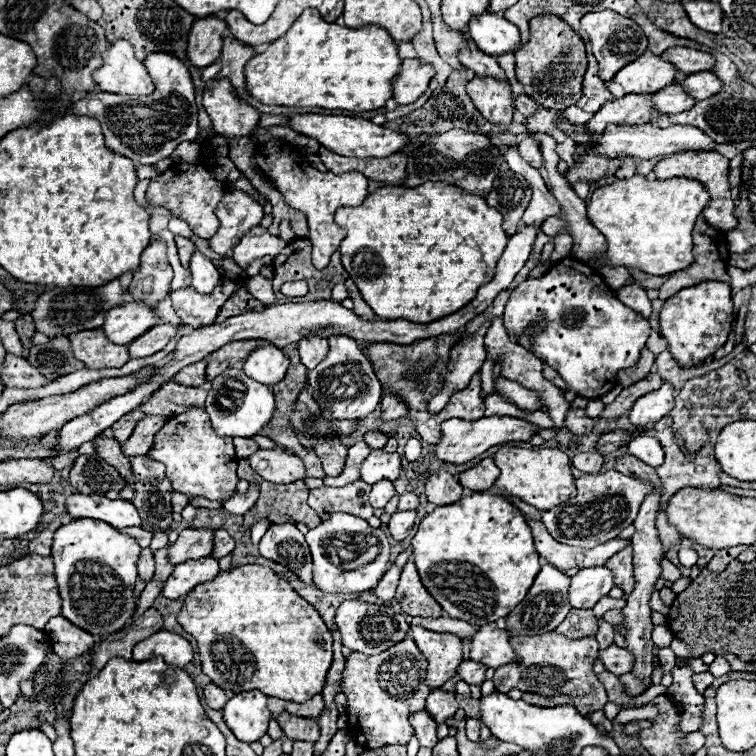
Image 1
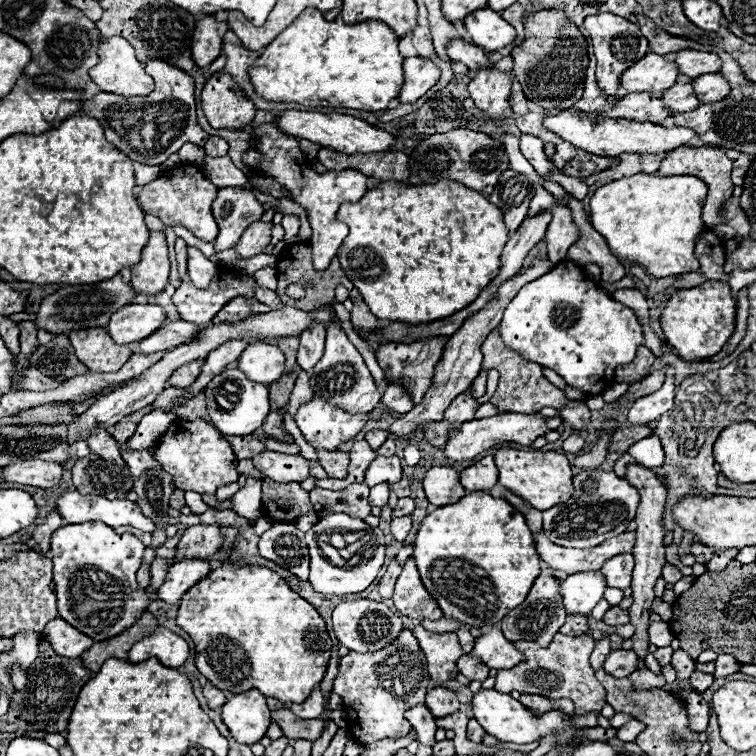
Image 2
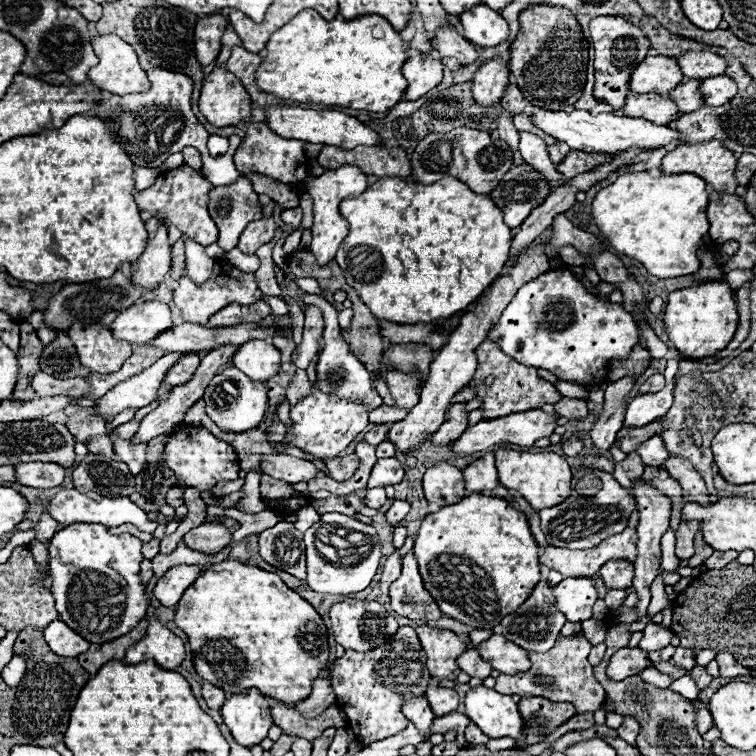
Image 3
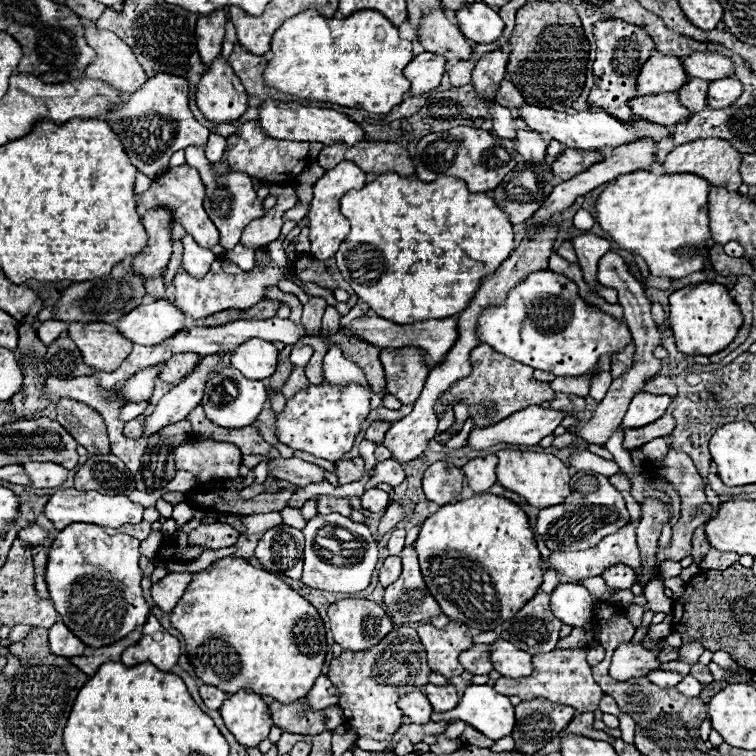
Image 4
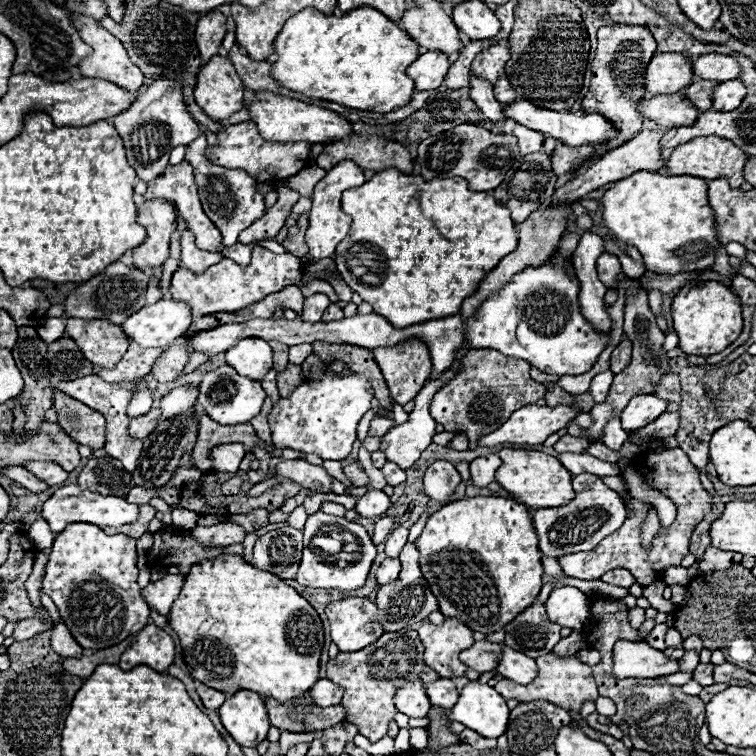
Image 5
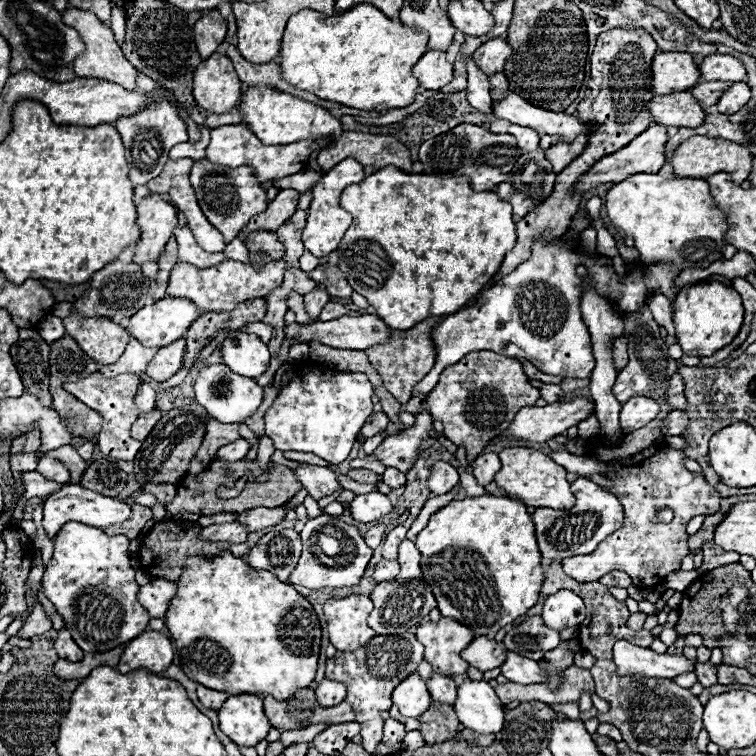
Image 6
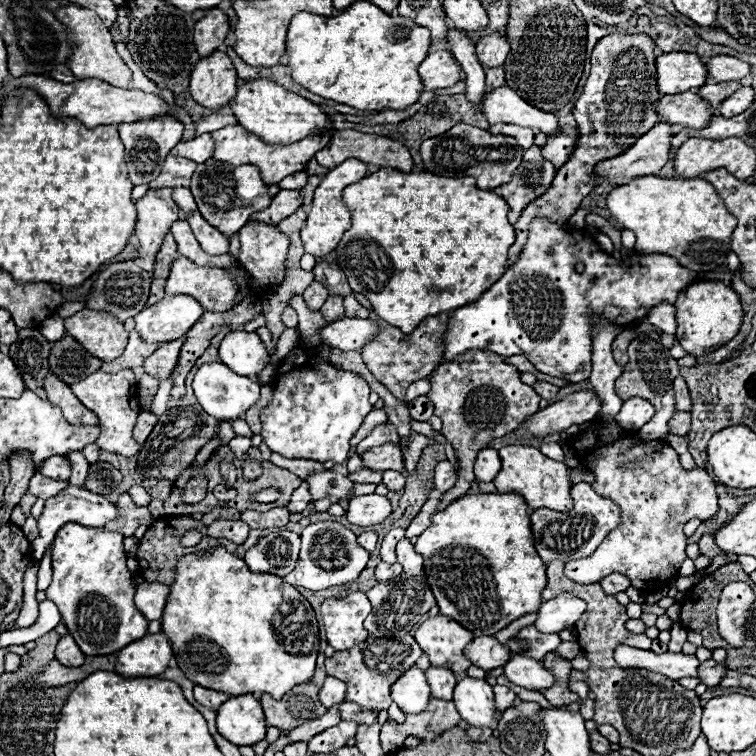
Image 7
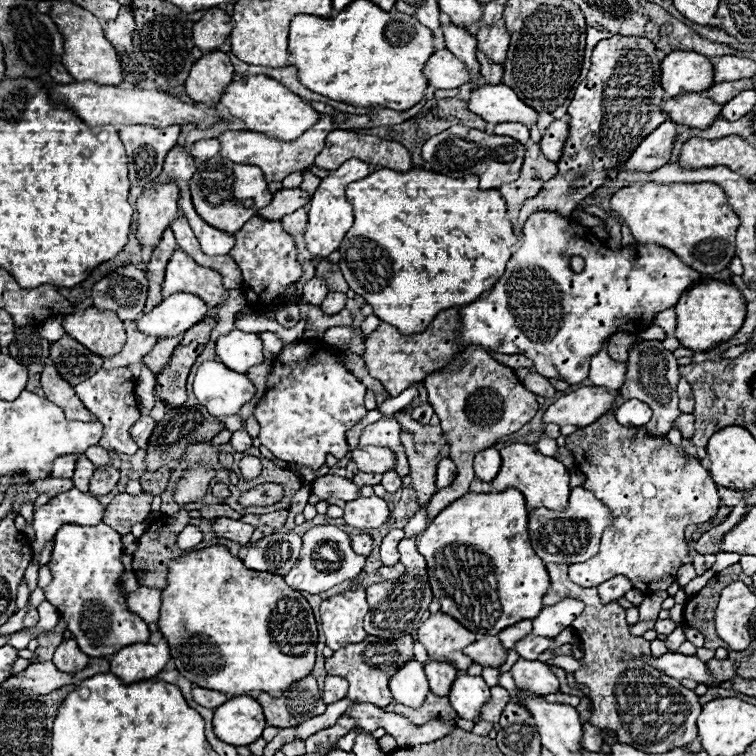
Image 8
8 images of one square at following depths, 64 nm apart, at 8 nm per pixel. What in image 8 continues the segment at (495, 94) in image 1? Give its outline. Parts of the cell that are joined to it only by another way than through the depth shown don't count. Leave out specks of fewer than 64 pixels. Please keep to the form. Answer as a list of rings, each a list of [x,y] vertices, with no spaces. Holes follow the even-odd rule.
[[[480,24],[478,28],[478,48],[488,54],[488,58],[492,62],[502,64],[506,58],[506,50],[510,44],[510,34],[504,26],[488,26],[488,24]]]

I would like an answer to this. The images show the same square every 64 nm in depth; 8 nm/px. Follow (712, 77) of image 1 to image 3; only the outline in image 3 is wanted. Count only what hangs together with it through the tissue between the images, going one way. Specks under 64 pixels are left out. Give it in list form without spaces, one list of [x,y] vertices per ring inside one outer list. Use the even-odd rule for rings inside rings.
[[[714,76],[708,80],[702,80],[702,94],[706,106],[722,106],[728,102],[728,98],[738,94],[738,86],[728,76]]]

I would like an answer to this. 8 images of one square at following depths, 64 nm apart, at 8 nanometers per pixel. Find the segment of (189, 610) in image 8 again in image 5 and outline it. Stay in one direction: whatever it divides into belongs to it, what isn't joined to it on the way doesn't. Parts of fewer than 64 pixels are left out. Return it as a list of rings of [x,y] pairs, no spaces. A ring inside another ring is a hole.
[[[222,554],[214,560],[196,562],[184,576],[182,592],[172,604],[168,618],[170,628],[180,638],[190,676],[214,690],[226,694],[252,690],[286,702],[308,692],[318,680],[318,662],[324,642],[320,616],[294,588],[284,584],[284,580],[250,566],[242,556]]]

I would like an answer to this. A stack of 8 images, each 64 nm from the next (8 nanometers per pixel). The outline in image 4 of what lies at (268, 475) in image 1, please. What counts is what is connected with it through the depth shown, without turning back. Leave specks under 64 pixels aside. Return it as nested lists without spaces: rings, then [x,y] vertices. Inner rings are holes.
[[[274,458],[268,464],[268,470],[274,478],[286,480],[296,486],[308,486],[324,482],[324,468],[304,462],[300,458]]]

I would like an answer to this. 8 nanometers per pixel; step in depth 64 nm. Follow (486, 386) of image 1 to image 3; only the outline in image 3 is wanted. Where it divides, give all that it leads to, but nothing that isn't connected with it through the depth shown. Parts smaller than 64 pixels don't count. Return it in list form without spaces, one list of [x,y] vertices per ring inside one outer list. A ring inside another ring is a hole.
[[[465,388],[462,391],[458,392],[451,400],[450,405],[447,408],[445,413],[445,420],[449,419],[448,412],[450,407],[457,402],[469,402],[470,400],[476,398],[476,392],[474,392],[473,388]]]

